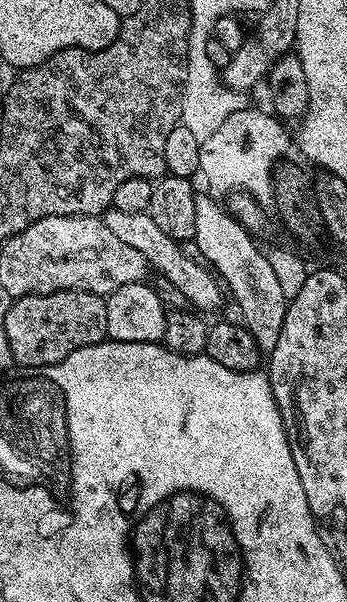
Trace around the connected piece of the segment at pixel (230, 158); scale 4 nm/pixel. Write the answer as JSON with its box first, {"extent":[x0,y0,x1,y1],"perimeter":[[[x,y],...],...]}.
{"extent":[198,105,292,205],"perimeter":[[[249,105],[243,111],[232,113],[224,125],[202,143],[198,170],[201,178],[206,178],[205,186],[215,196],[226,197],[243,191],[263,205],[271,202],[274,169],[285,156],[282,154],[292,147],[292,135],[286,132],[287,124],[283,120],[266,111],[257,111],[254,105]]]}

